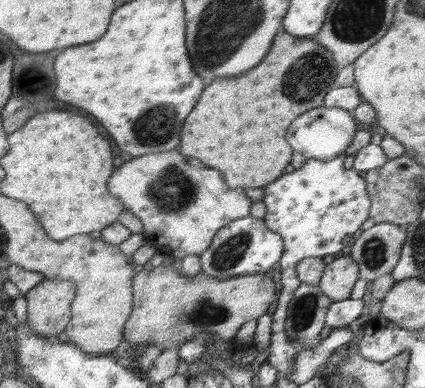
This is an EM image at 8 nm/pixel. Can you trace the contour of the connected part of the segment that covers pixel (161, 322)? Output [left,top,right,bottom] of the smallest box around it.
[125,265,276,351]

